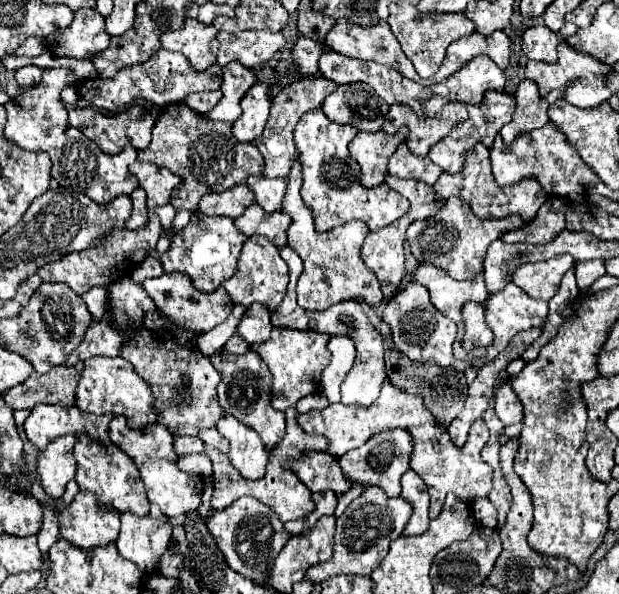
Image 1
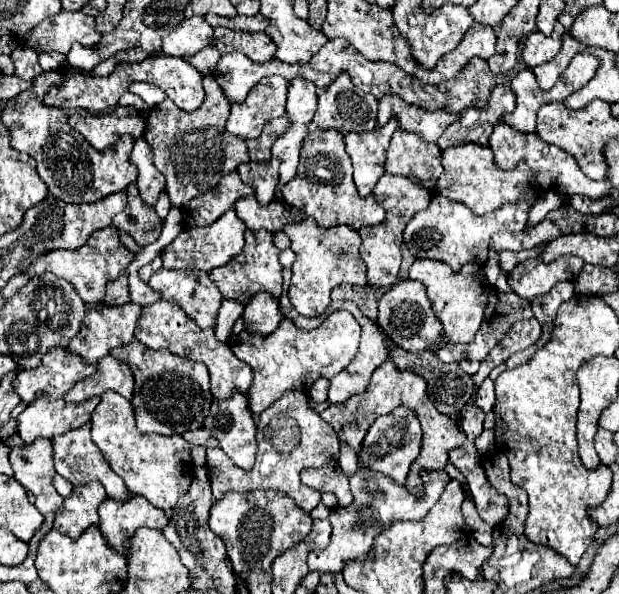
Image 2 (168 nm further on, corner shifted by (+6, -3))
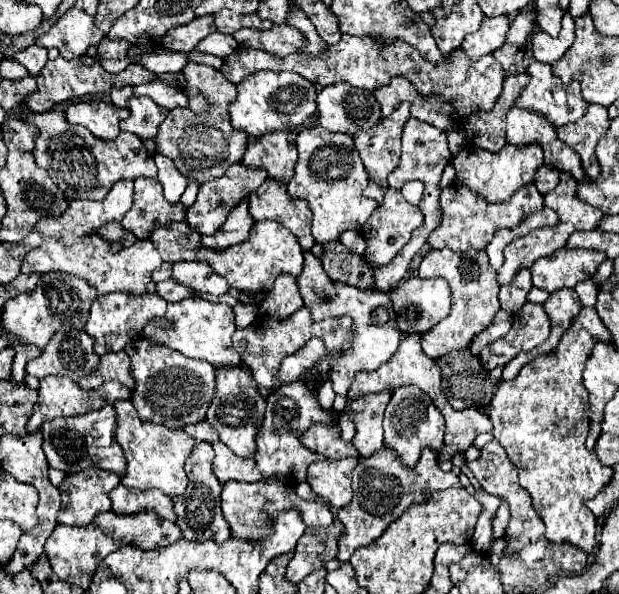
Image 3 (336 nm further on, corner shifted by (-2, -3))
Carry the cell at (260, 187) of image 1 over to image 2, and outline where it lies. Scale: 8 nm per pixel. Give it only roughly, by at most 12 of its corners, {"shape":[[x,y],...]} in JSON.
{"shape":[[278,159],[242,163],[242,181],[254,187],[260,205],[274,199]]}

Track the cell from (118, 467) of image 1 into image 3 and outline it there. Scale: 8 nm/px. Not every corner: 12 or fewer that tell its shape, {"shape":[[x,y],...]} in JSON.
{"shape":[[112,405],[40,427],[50,467],[124,475]]}

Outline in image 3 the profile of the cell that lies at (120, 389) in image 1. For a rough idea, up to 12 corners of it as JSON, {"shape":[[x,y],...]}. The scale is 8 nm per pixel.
{"shape":[[124,351],[100,357],[92,375],[78,381],[82,389],[96,389],[116,379],[134,389],[130,357]]}

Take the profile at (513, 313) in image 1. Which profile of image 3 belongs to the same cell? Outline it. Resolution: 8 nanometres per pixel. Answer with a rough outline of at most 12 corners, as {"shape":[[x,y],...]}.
{"shape":[[406,277],[390,291],[402,335],[422,335],[450,311],[442,277]]}

